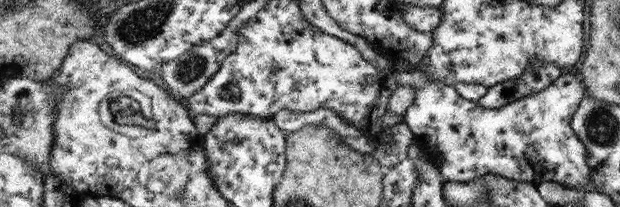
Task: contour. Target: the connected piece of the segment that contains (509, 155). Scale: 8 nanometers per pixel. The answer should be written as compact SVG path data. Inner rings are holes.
M413 69L409 72L398 72L395 73L396 85L411 86L417 89L417 101L413 100L413 105L409 106L409 113L401 115L402 119L407 122L410 129L414 132L416 137L416 145L423 150L429 150L430 147L436 147L438 152L442 155L442 162L440 163L440 177L443 181L456 181L465 183L468 181L476 180L478 177L484 176L485 174L500 174L504 178L510 180L524 181L534 183L538 186L540 183L553 181L558 184L563 184L567 188L580 187L580 185L586 185L590 181L591 169L588 165L588 150L587 146L584 145L581 137L575 132L571 126L573 115L576 113L576 109L580 107L581 100L584 99L585 84L577 80L577 77L573 74L562 74L552 84L549 84L544 90L538 91L537 93L522 97L517 101L508 103L500 108L487 109L484 106L480 106L477 102L463 99L457 92L456 86L445 85L443 81L433 81L432 77L428 77L427 74L422 76L420 69Z

